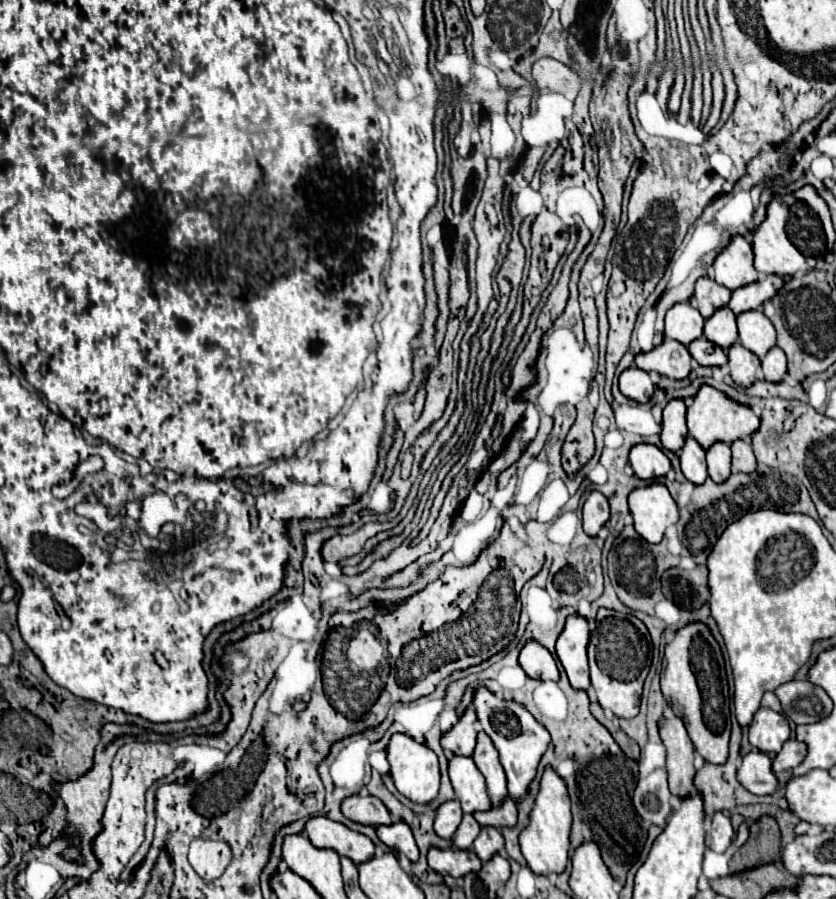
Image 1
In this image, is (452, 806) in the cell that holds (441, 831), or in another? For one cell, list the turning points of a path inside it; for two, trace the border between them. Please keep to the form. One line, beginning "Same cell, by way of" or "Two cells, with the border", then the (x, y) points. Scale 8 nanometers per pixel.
Same cell, by way of (445, 818)

